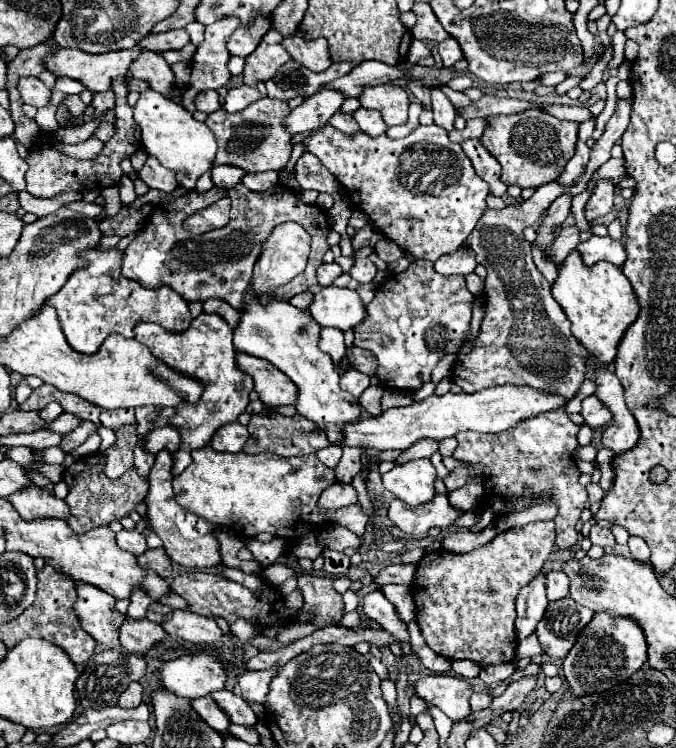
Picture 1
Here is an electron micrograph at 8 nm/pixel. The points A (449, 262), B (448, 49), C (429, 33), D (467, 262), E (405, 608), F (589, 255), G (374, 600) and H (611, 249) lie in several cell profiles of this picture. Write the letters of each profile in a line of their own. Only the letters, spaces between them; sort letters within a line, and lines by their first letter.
A D
B
C
E
F H
G

